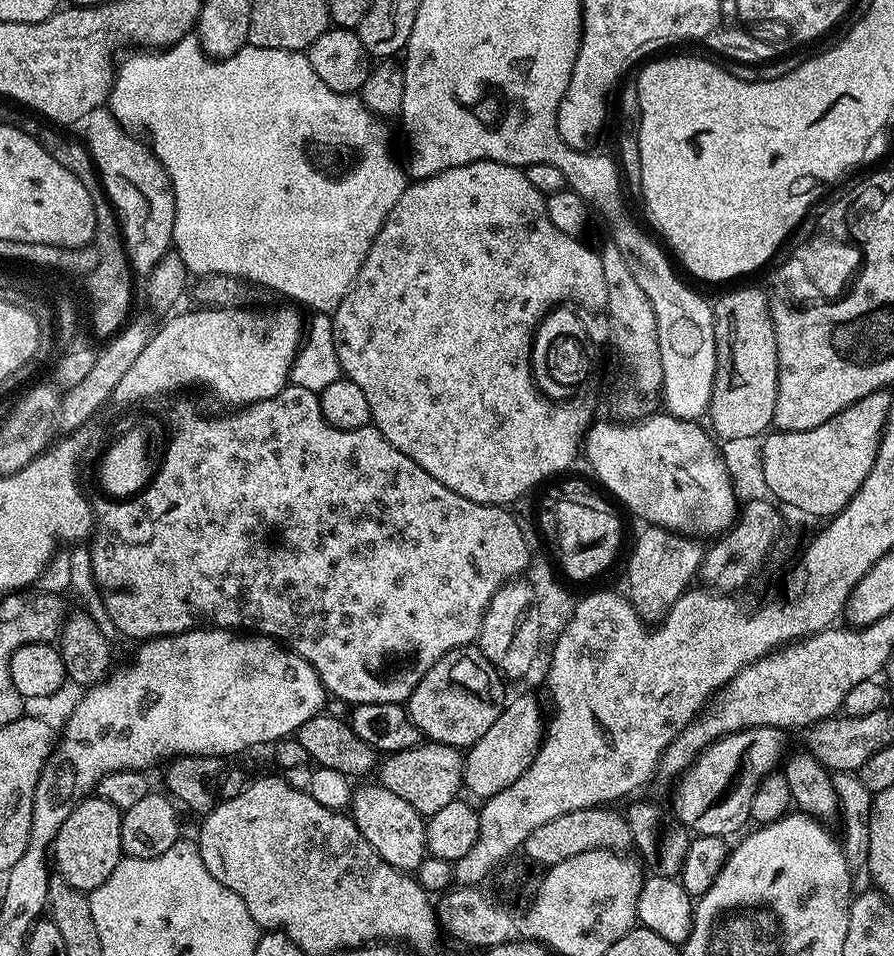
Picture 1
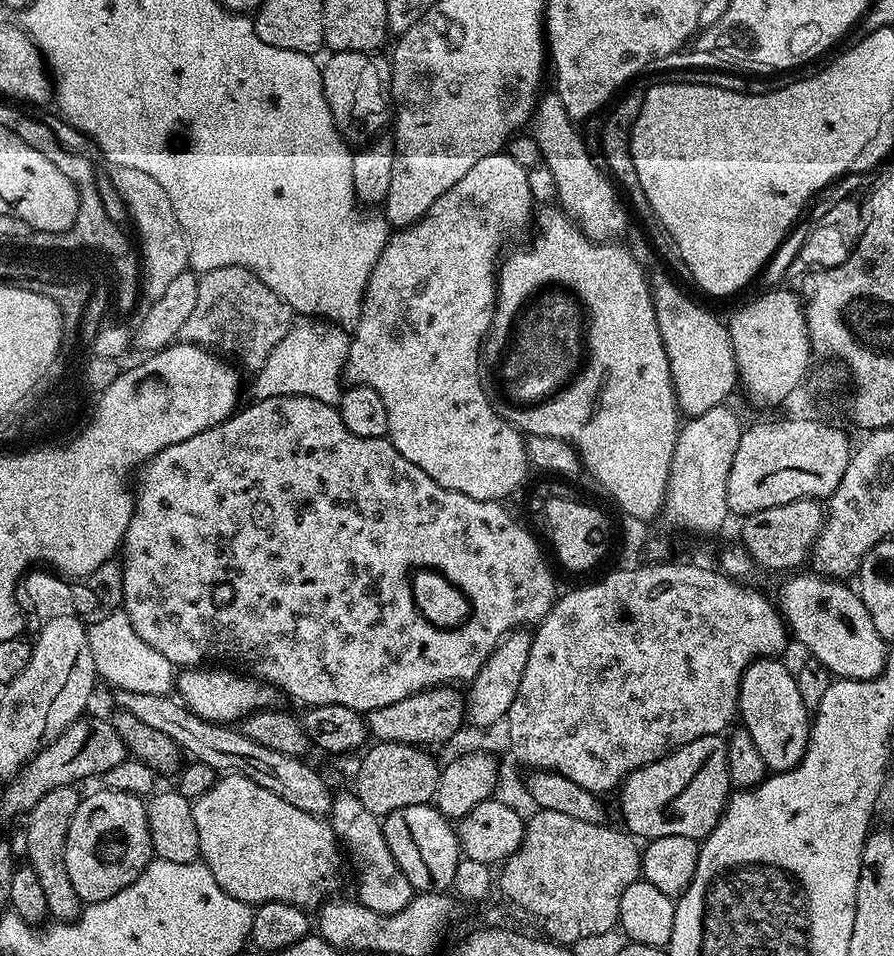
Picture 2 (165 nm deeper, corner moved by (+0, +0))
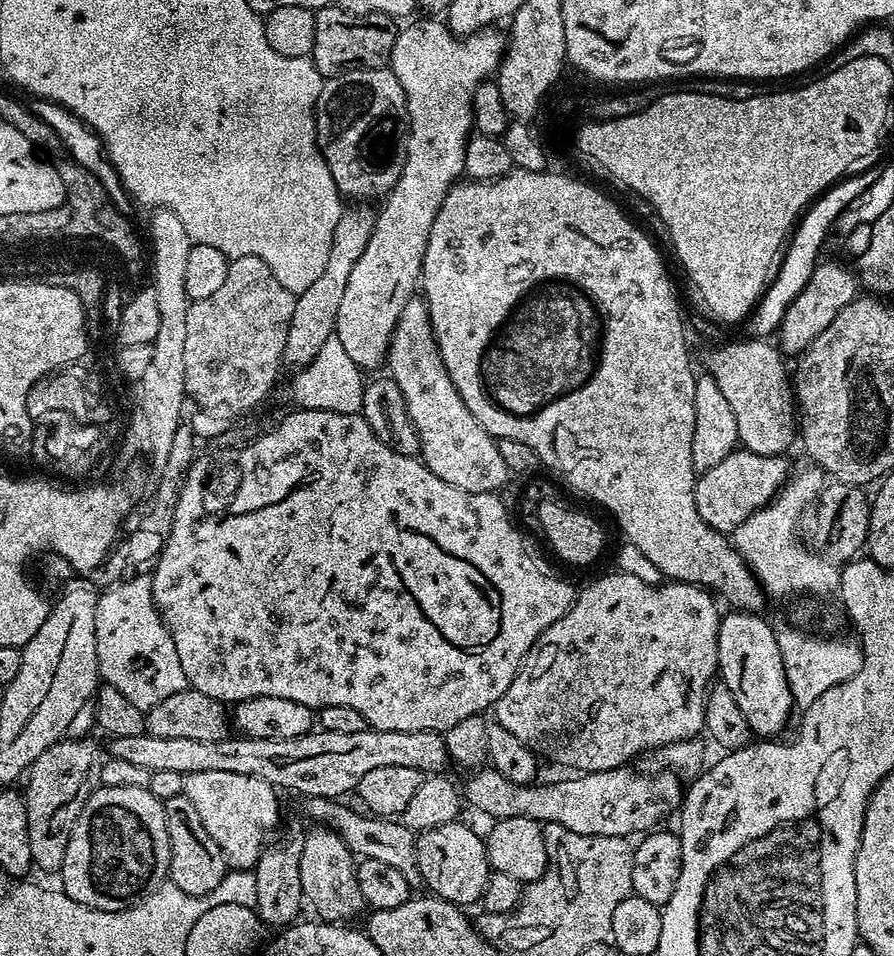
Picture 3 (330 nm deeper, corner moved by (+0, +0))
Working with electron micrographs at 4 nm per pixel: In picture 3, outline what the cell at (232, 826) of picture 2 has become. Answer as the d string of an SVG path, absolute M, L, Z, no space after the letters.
M206 770L202 774L190 774L184 778L184 794L189 802L198 810L198 818L202 818L202 826L206 826L206 834L218 842L229 869L255 869L260 849L266 843L264 832L268 832L280 820L280 804L276 801L277 789L271 784L262 782L262 778L254 778L246 774L230 774L226 770Z

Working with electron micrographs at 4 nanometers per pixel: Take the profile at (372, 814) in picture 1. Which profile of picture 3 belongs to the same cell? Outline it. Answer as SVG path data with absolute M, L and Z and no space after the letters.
M461 822L446 826L427 828L416 837L416 853L420 867L421 881L428 884L427 891L433 896L441 896L457 906L469 906L481 899L488 885L490 865L484 849L485 837Z

